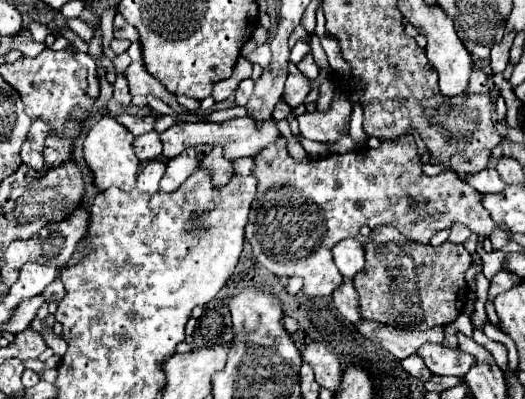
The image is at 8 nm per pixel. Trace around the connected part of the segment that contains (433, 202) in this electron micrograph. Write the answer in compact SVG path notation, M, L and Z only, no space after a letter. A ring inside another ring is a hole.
M411 135L401 137L399 143L383 141L379 149L359 149L341 155L327 155L321 159L313 159L309 155L303 159L293 159L287 151L287 139L279 137L273 145L269 145L269 149L261 149L261 153L257 153L253 175L257 177L257 195L253 199L249 223L245 227L245 237L253 245L253 255L277 277L297 275L305 279L303 291L309 297L329 297L343 281L339 269L333 265L331 247L341 239L359 235L359 229L365 225L371 229L379 225L391 225L417 243L429 243L437 231L449 229L453 223L463 223L473 233L487 239L495 229L509 231L505 225L493 223L481 205L483 195L477 193L477 189L473 189L467 181L461 181L453 171L443 171L435 177L423 175L417 145ZM285 215L289 215L289 231L301 231L301 241L295 241L295 237L293 241L281 241Z

